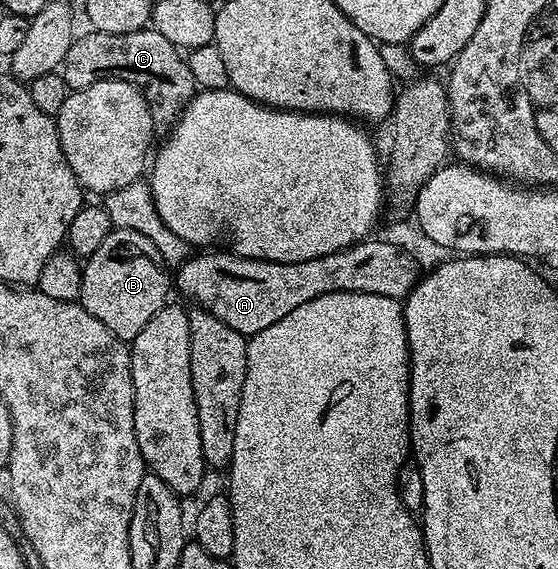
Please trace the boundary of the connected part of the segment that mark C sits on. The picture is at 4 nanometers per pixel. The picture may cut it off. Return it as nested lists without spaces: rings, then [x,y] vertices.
[[[153,28],[128,32],[127,34],[89,33],[83,38],[82,35],[75,37],[74,42],[68,48],[68,56],[64,56],[60,73],[66,81],[67,87],[70,90],[79,90],[96,84],[102,78],[119,78],[141,90],[155,123],[173,124],[177,122],[179,114],[182,113],[182,110],[190,103],[191,98],[196,93],[196,85],[192,72],[189,71],[189,64],[180,53],[179,48],[169,43],[160,32]]]

